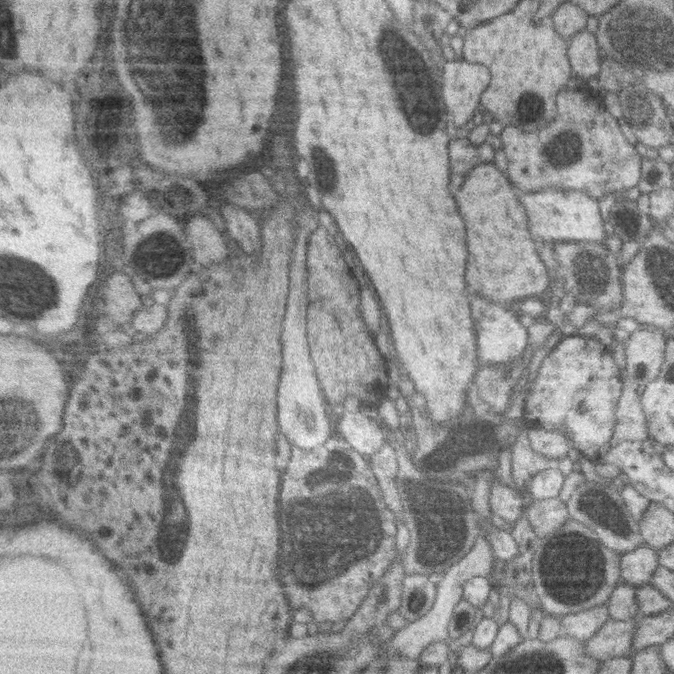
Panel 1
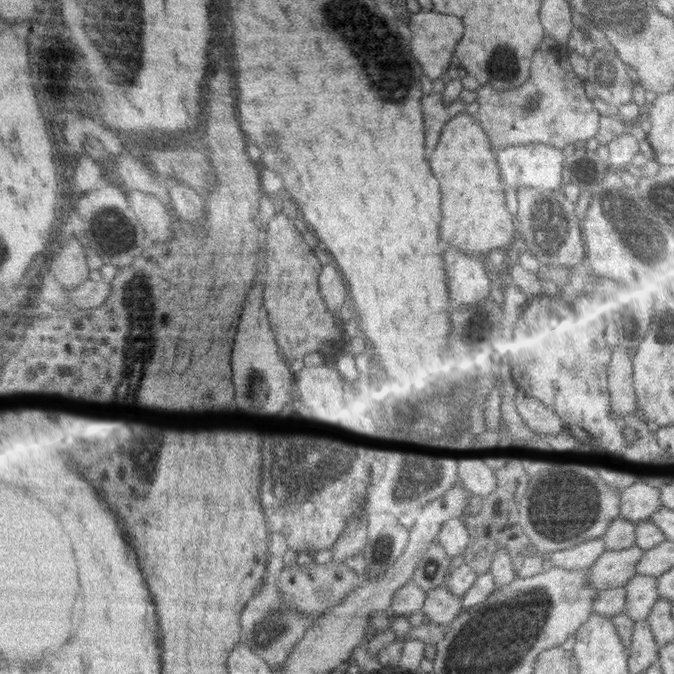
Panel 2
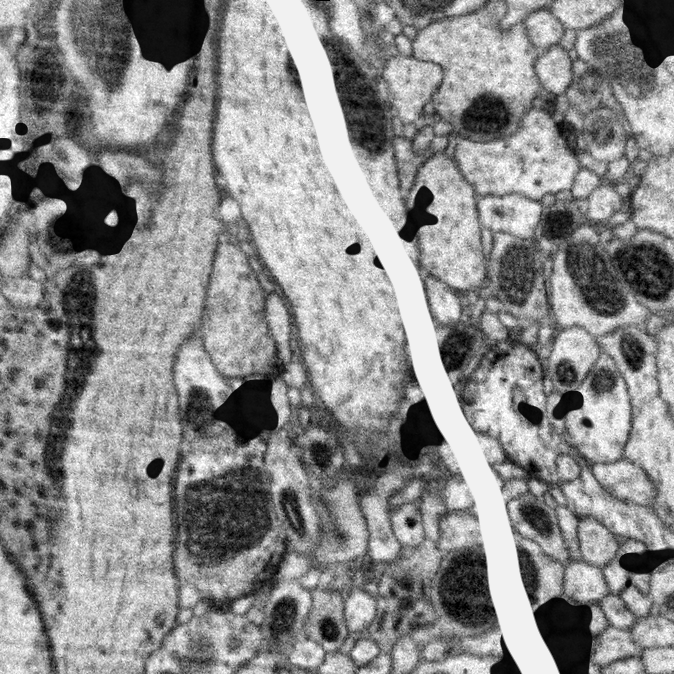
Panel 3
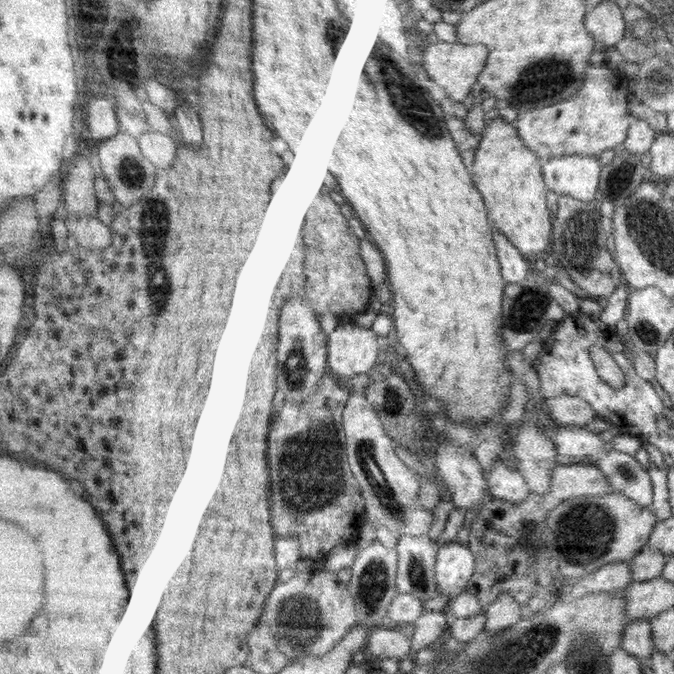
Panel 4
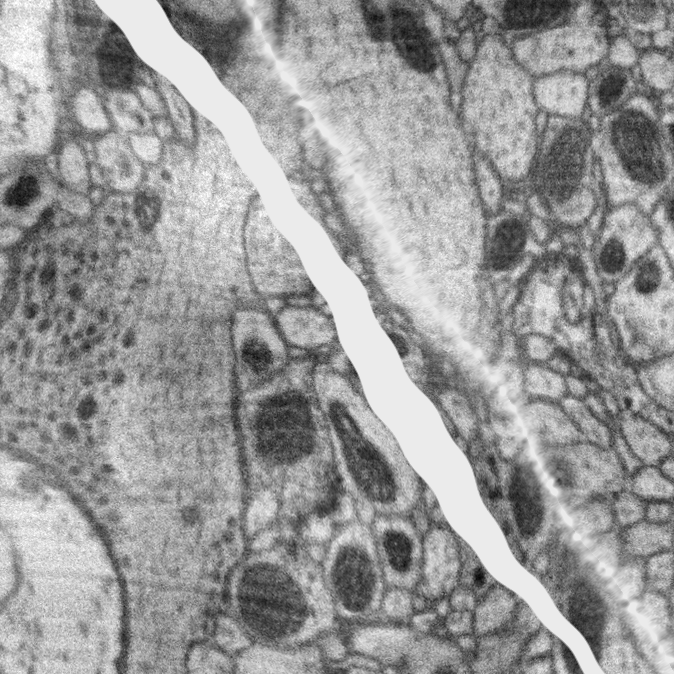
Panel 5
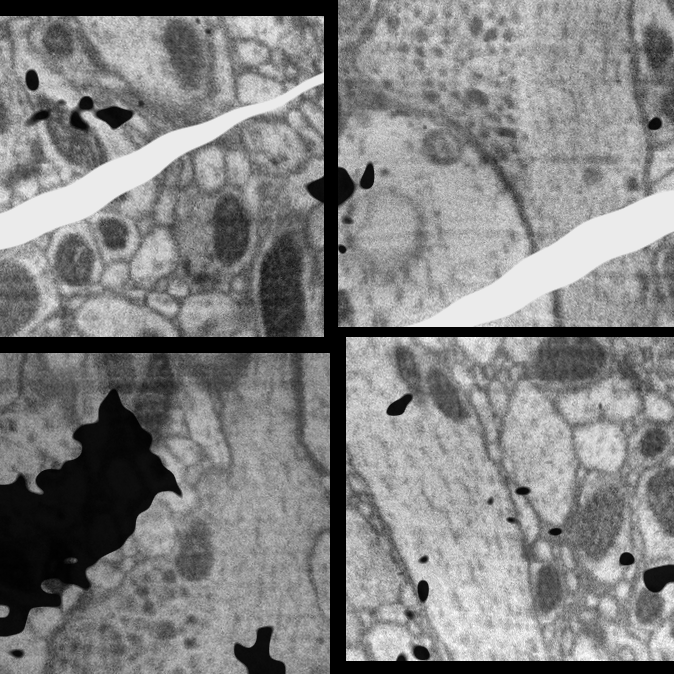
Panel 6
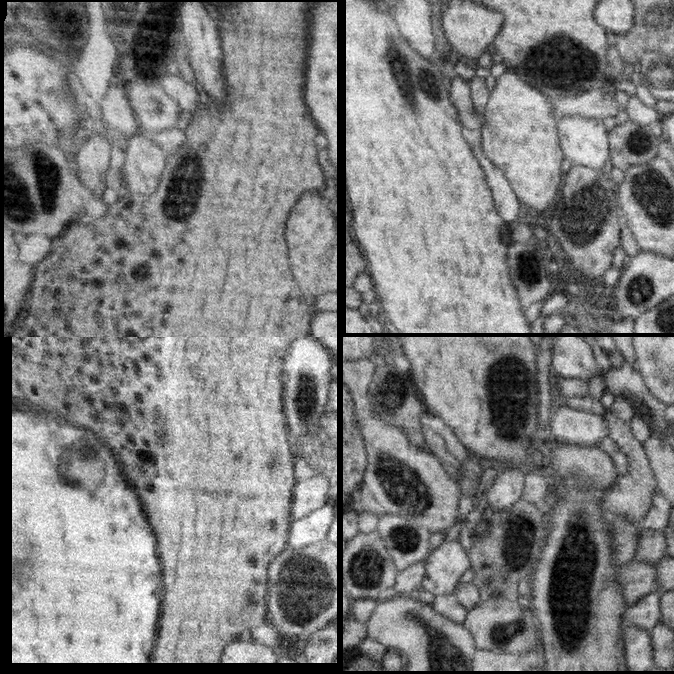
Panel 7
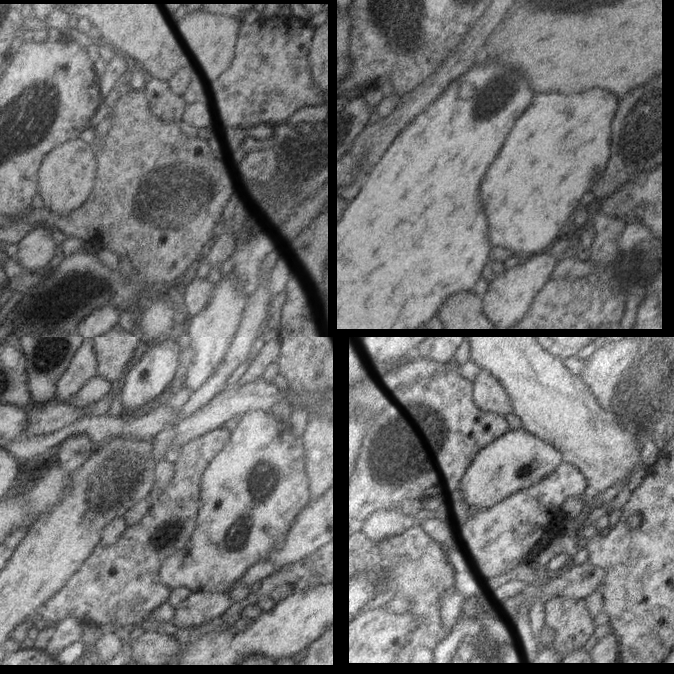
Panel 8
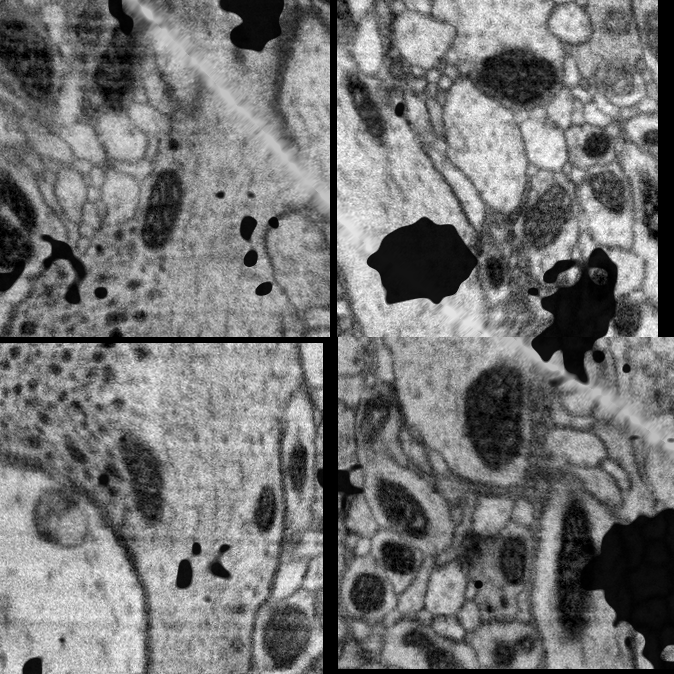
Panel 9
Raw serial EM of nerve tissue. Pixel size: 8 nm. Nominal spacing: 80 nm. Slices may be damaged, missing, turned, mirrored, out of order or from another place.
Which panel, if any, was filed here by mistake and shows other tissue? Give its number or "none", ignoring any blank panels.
8

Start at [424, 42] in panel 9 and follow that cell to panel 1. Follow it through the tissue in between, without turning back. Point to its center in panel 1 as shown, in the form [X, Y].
[464, 86]

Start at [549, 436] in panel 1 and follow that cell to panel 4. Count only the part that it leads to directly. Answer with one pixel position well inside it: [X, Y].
[569, 410]

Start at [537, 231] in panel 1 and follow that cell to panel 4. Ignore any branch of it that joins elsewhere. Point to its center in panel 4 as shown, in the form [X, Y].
[581, 176]

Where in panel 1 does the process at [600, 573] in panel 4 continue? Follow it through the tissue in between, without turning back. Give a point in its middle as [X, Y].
[584, 626]

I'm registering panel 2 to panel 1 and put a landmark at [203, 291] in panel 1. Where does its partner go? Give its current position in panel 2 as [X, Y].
[153, 275]

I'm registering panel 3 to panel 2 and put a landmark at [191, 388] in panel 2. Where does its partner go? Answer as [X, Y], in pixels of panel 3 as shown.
[130, 402]

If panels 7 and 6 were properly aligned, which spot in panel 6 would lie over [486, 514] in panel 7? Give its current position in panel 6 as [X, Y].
[193, 209]

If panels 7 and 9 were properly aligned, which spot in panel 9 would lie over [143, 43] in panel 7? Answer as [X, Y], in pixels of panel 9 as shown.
[111, 78]

